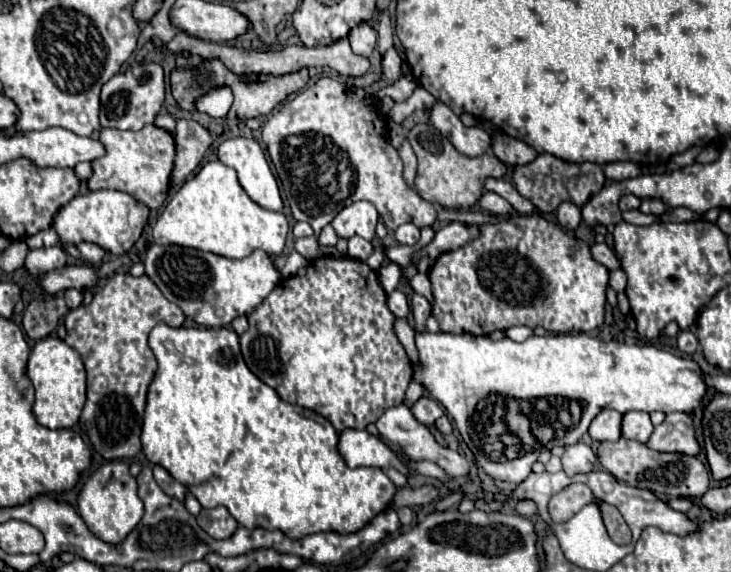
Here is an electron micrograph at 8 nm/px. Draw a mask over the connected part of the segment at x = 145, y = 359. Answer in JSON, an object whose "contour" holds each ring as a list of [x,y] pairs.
{"contour":[[[129,273],[113,275],[93,295],[93,301],[87,307],[71,309],[65,315],[65,327],[67,327],[65,343],[81,355],[87,369],[87,403],[83,407],[79,425],[83,433],[87,435],[89,443],[93,445],[93,449],[103,459],[131,459],[141,451],[139,437],[141,437],[145,397],[147,397],[149,381],[153,379],[153,373],[157,371],[157,359],[153,357],[147,345],[147,337],[149,337],[149,331],[161,321],[173,327],[181,327],[185,321],[185,315],[177,305],[173,305],[161,295],[157,285],[147,275],[133,277]]]}

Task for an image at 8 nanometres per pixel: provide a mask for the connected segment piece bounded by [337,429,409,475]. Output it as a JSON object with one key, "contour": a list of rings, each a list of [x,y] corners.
{"contour":[[[359,429],[341,431],[337,449],[351,469],[367,465],[367,467],[379,467],[379,469],[393,467],[403,475],[409,473],[405,465],[401,465],[397,455],[389,449],[389,445],[367,431],[359,431]]]}

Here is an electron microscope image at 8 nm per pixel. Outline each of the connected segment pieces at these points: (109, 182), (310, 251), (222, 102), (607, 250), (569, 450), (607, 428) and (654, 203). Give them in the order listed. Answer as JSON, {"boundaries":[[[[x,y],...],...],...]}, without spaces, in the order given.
{"boundaries":[[[[145,125],[139,131],[121,129],[101,129],[101,139],[105,155],[91,161],[93,175],[87,179],[87,189],[117,189],[133,195],[139,203],[147,205],[151,211],[159,209],[167,199],[169,177],[173,171],[175,143],[171,133],[155,125]]],[[[314,236],[296,239],[295,250],[308,260],[316,259],[318,256],[319,243]]],[[[221,85],[221,87],[213,87],[205,95],[201,95],[195,101],[195,111],[207,113],[211,117],[225,117],[231,103],[233,103],[231,89],[227,85]]],[[[597,243],[597,245],[593,245],[593,247],[591,247],[591,253],[593,253],[593,257],[595,257],[599,263],[603,263],[609,271],[621,267],[619,257],[617,257],[617,255],[613,253],[613,249],[611,249],[609,245],[605,245],[605,243]]],[[[575,443],[575,445],[565,447],[561,461],[563,461],[563,471],[569,477],[573,477],[577,473],[589,473],[597,465],[597,457],[595,457],[593,449],[587,447],[585,443]]],[[[603,409],[589,427],[589,435],[595,441],[617,441],[621,437],[619,433],[619,411],[613,409]]],[[[643,199],[639,211],[641,211],[641,213],[655,213],[655,215],[663,215],[663,213],[667,211],[667,205],[665,205],[663,201],[657,201],[657,199]]]]}

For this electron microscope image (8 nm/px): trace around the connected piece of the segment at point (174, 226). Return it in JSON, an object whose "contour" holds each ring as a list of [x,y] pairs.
{"contour":[[[207,161],[165,205],[153,227],[153,239],[159,245],[181,245],[231,259],[243,259],[251,255],[253,249],[279,255],[285,247],[287,231],[289,225],[283,213],[267,211],[247,197],[239,185],[235,169],[223,165],[221,161]]]}

